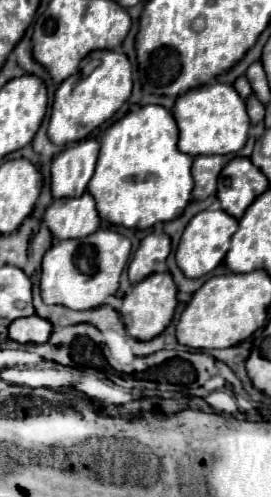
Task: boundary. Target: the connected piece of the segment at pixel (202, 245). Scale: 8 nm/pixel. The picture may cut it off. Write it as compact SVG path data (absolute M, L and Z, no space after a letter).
M203 210L199 214L195 214L183 236L179 242L179 248L175 252L177 258L177 266L183 270L183 274L187 278L199 278L205 276L207 272L211 272L227 254L227 250L231 248L231 236L237 230L237 220L233 216L229 216L225 210Z

